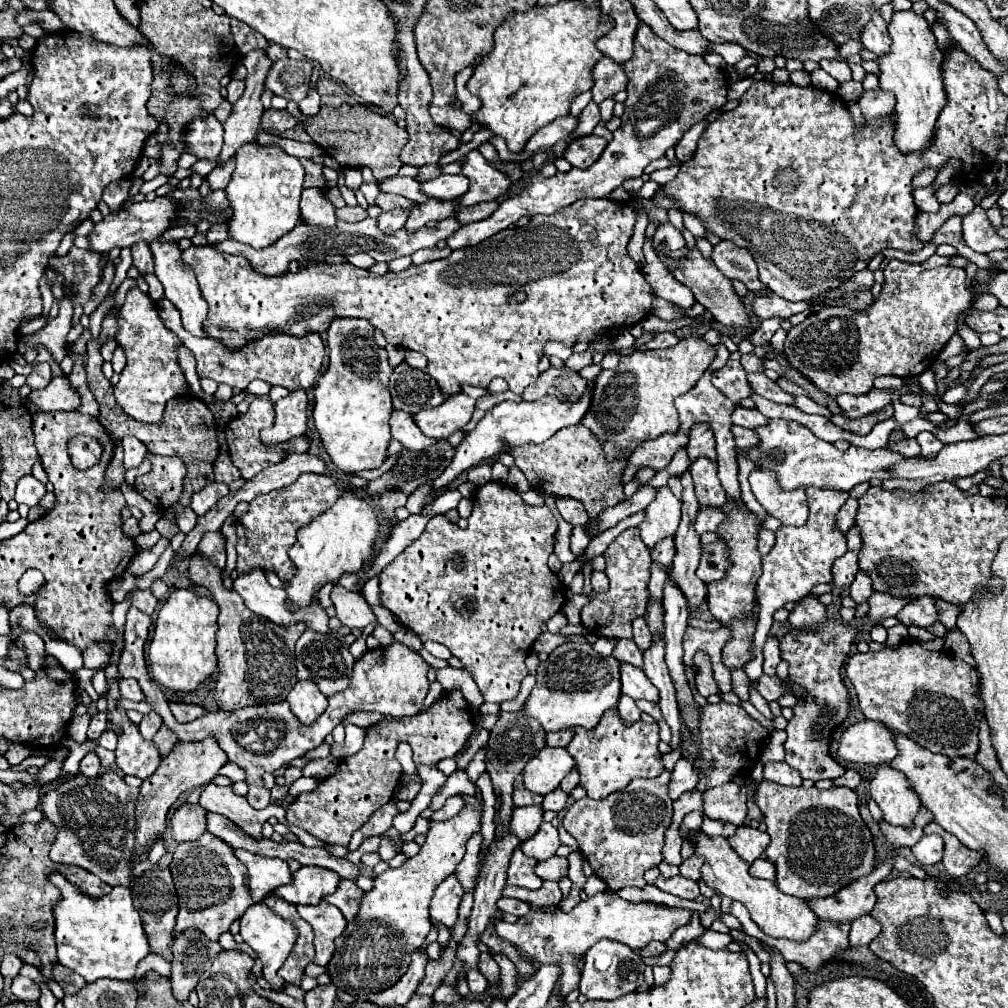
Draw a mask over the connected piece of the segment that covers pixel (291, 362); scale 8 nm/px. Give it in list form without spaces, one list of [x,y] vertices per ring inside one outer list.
[[[167,299],[157,301],[157,309],[167,329],[171,329],[171,333],[175,333],[183,341],[183,345],[193,351],[197,359],[199,377],[209,377],[209,379],[215,379],[217,383],[225,383],[237,389],[245,389],[253,379],[263,379],[271,385],[281,385],[281,387],[287,387],[289,391],[297,391],[297,389],[313,387],[315,377],[321,369],[325,347],[319,333],[307,333],[303,337],[295,337],[289,333],[265,333],[263,337],[259,337],[259,341],[249,341],[245,347],[229,351],[221,341],[215,341],[211,337],[199,339],[187,333],[179,323],[179,311],[171,301]]]

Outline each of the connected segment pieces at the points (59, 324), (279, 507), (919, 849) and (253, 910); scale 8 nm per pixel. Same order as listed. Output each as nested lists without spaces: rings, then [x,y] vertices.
[[[67,299],[61,301],[59,315],[51,323],[47,323],[43,329],[33,333],[31,337],[25,337],[23,343],[29,345],[29,347],[35,347],[37,343],[41,343],[61,363],[61,359],[67,355],[65,337],[67,337],[67,333],[71,329],[71,315],[73,315],[73,303],[67,301]]]
[[[305,473],[295,483],[273,493],[255,497],[249,503],[249,511],[237,519],[237,573],[249,573],[251,569],[273,571],[283,583],[295,575],[293,561],[287,551],[295,543],[295,533],[299,527],[307,525],[313,517],[329,509],[339,497],[339,487],[333,477]]]
[[[925,835],[917,845],[911,847],[913,855],[923,865],[935,865],[943,859],[943,839],[939,835]]]
[[[257,903],[251,905],[243,917],[241,917],[241,937],[243,941],[257,953],[257,957],[263,961],[263,975],[267,979],[267,983],[273,989],[281,989],[283,981],[277,977],[277,969],[283,965],[283,961],[287,959],[287,955],[291,953],[293,945],[295,945],[295,927],[289,921],[283,921],[281,917],[277,917],[273,911],[269,911],[265,905]]]

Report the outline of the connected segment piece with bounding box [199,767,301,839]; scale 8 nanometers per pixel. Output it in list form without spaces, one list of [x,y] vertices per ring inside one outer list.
[[[287,767],[283,773],[287,779],[285,785],[275,785],[271,791],[271,803],[261,811],[261,809],[251,809],[247,799],[241,795],[235,795],[231,787],[219,787],[213,781],[203,785],[199,805],[207,811],[221,813],[233,823],[237,823],[245,833],[251,837],[259,839],[261,837],[261,827],[269,817],[277,817],[281,823],[285,823],[285,805],[279,805],[277,801],[285,801],[289,793],[289,785],[301,777],[301,769],[297,767]]]

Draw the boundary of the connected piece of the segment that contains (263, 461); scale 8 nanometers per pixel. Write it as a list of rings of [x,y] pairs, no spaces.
[[[255,397],[249,405],[249,411],[231,419],[231,423],[227,425],[225,433],[227,433],[227,443],[229,443],[229,455],[231,455],[231,461],[233,465],[243,473],[243,479],[251,479],[255,477],[259,471],[267,469],[269,465],[273,463],[279,463],[283,457],[283,451],[289,451],[289,453],[305,453],[309,451],[309,439],[306,435],[301,437],[293,437],[289,441],[283,443],[283,445],[271,445],[271,447],[265,447],[261,441],[259,441],[259,431],[263,427],[271,427],[273,425],[273,417],[275,417],[275,411],[273,411],[273,403],[267,399],[267,397]]]

